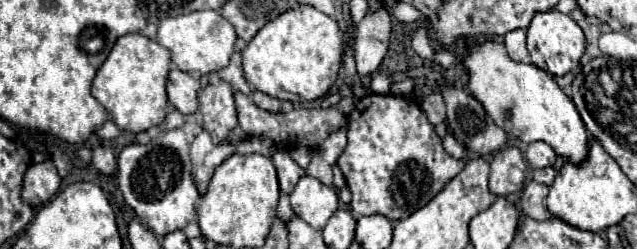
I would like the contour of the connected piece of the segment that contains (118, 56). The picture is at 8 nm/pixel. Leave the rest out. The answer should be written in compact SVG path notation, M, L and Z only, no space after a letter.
M127 33L117 39L107 61L101 65L93 79L93 97L111 113L119 129L129 133L141 133L159 125L167 115L167 73L169 73L169 49L157 41L141 35Z

